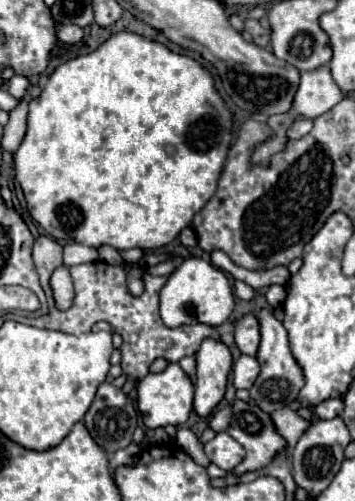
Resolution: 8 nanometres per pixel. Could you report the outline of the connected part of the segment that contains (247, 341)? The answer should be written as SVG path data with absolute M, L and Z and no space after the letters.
M245 314L235 322L235 344L241 354L255 356L259 346L259 322L253 314Z

